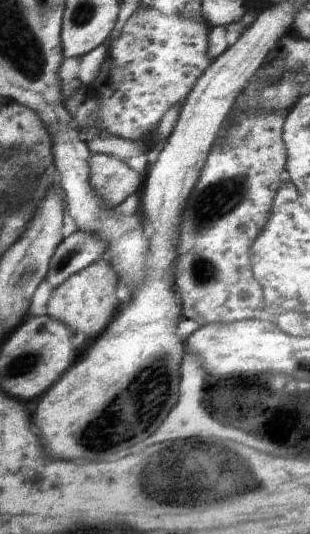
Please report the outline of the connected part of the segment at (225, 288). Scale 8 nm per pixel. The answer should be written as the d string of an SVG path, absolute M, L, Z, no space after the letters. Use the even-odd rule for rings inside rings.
M247 105L238 110L234 117L229 121L226 120L222 132L222 136L214 143L214 147L210 150L206 164L201 171L197 184L191 191L190 197L187 198L185 208L179 225L179 238L178 242L178 262L174 268L175 284L178 290L180 304L182 306L183 318L191 318L200 325L209 323L219 323L240 320L255 320L261 319L266 316L264 308L264 294L262 286L255 278L251 261L250 261L250 248L256 242L258 234L264 229L269 217L271 216L272 205L274 204L275 195L278 193L279 187L284 182L286 176L286 148L282 139L282 128L286 121L286 116L290 113L291 108L275 109L275 110L259 110L255 105Z

